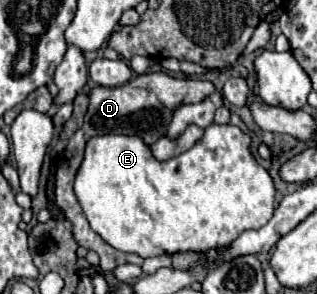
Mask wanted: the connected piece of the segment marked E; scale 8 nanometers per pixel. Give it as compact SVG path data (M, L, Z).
M211 124L205 136L185 154L167 162L157 160L151 148L129 134L101 134L89 138L85 158L75 176L75 196L91 224L91 228L113 248L139 254L141 258L177 254L177 252L205 252L231 244L245 230L259 230L275 212L275 186L269 172L257 162L251 152L251 136L233 124Z

